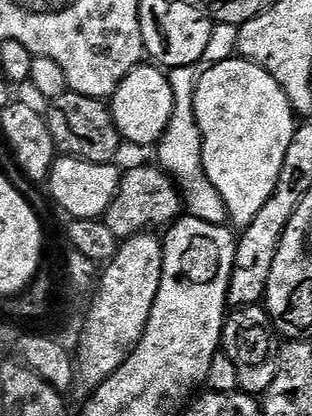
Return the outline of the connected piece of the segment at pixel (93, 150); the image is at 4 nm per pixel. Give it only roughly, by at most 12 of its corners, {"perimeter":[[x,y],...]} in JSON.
{"perimeter":[[70,90],[47,105],[63,155],[117,159],[122,137],[105,101]]}

